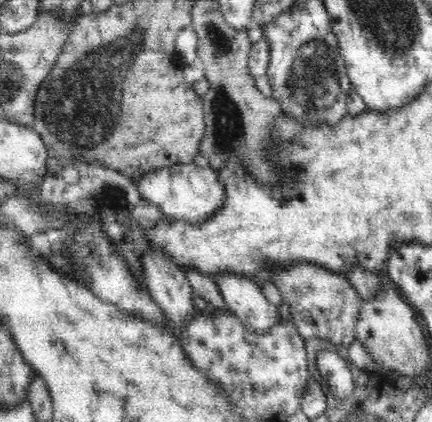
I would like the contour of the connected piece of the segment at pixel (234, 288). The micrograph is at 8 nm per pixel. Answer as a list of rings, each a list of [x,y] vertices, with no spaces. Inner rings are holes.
[[[220,273],[214,281],[227,307],[250,331],[265,333],[282,320],[276,303],[268,301],[252,279]]]

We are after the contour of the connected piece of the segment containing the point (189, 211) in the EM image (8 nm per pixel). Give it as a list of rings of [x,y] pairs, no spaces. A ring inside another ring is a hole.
[[[194,162],[174,163],[149,172],[136,184],[140,196],[159,206],[165,218],[183,220],[190,224],[200,224],[208,220],[222,208],[226,200],[225,189],[220,183],[218,172],[212,167],[200,167]]]

